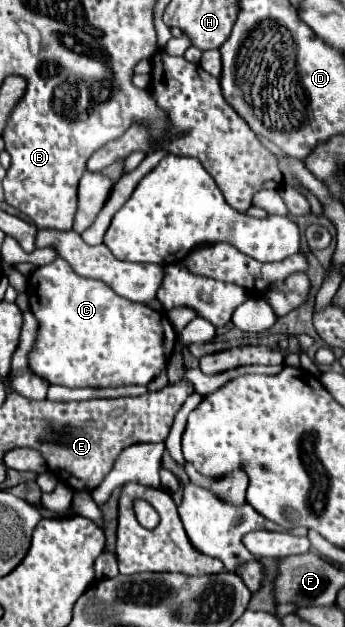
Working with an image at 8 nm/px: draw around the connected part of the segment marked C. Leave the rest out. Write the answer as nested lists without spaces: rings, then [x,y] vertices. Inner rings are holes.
[[[62,258],[32,272],[28,278],[28,298],[40,322],[30,368],[52,384],[70,388],[146,386],[172,356],[176,332],[166,314],[120,298],[100,280],[78,276]]]

